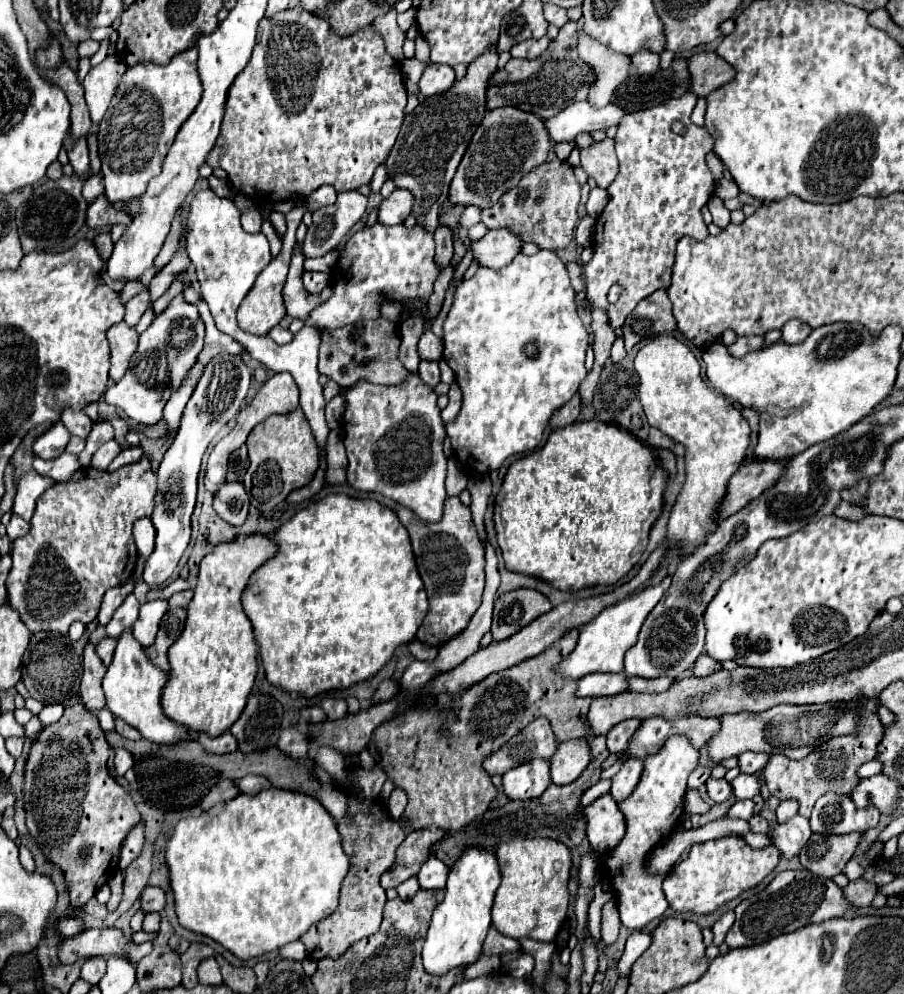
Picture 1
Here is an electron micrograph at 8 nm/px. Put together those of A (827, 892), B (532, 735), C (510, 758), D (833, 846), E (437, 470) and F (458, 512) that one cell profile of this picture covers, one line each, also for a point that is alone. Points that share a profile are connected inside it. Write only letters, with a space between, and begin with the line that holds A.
A
B C
D
E
F

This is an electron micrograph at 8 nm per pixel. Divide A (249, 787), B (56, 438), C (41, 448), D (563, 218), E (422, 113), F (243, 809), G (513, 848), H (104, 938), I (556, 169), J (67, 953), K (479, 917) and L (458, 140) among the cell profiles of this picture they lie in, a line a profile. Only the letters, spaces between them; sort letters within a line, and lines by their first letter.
A
B C
D I
E L
F
G
H J
K

